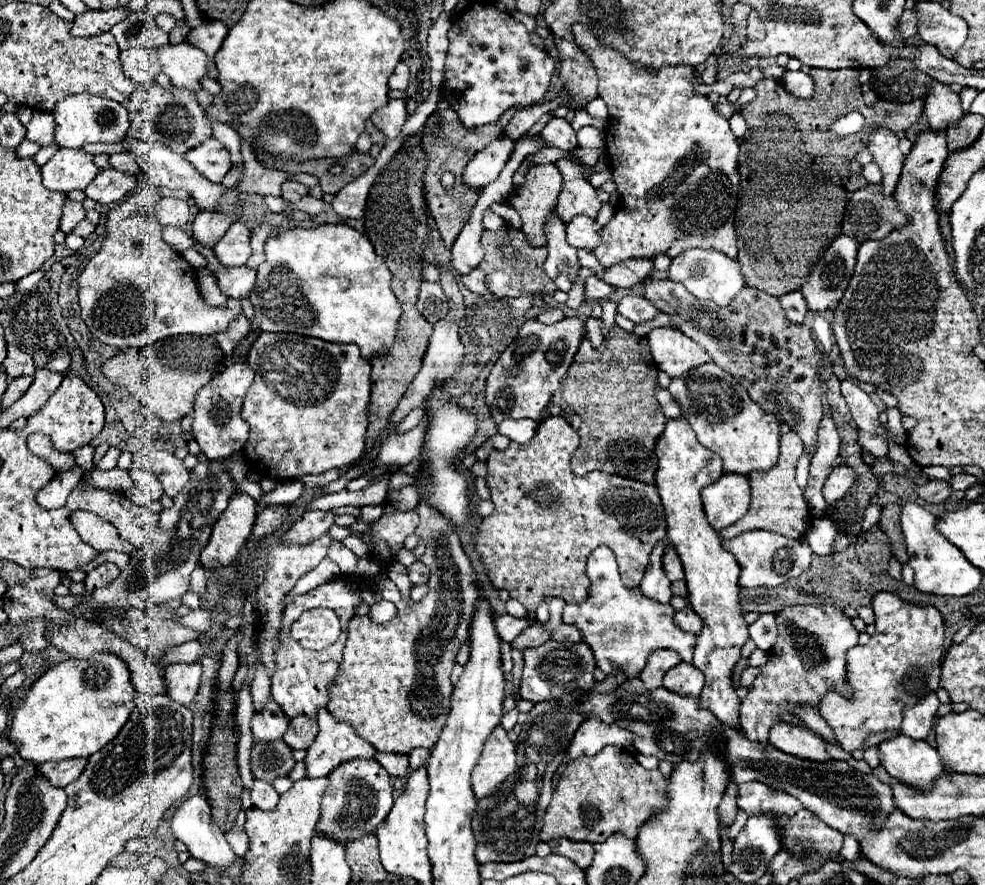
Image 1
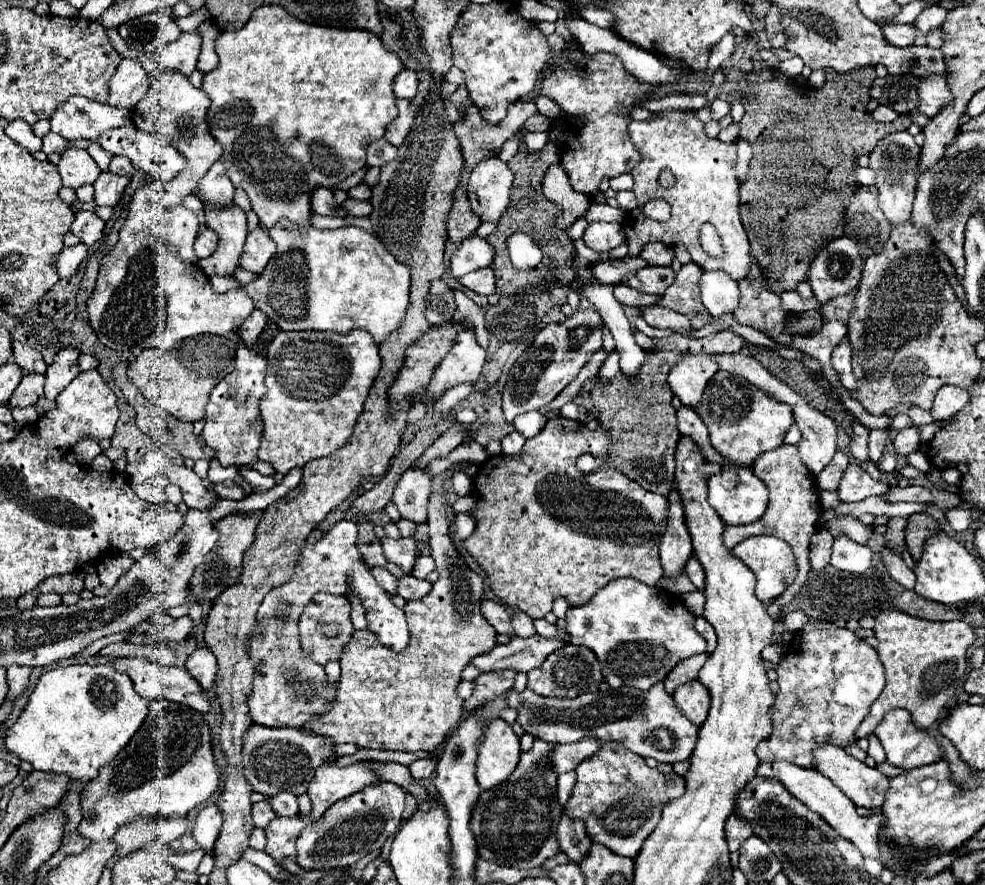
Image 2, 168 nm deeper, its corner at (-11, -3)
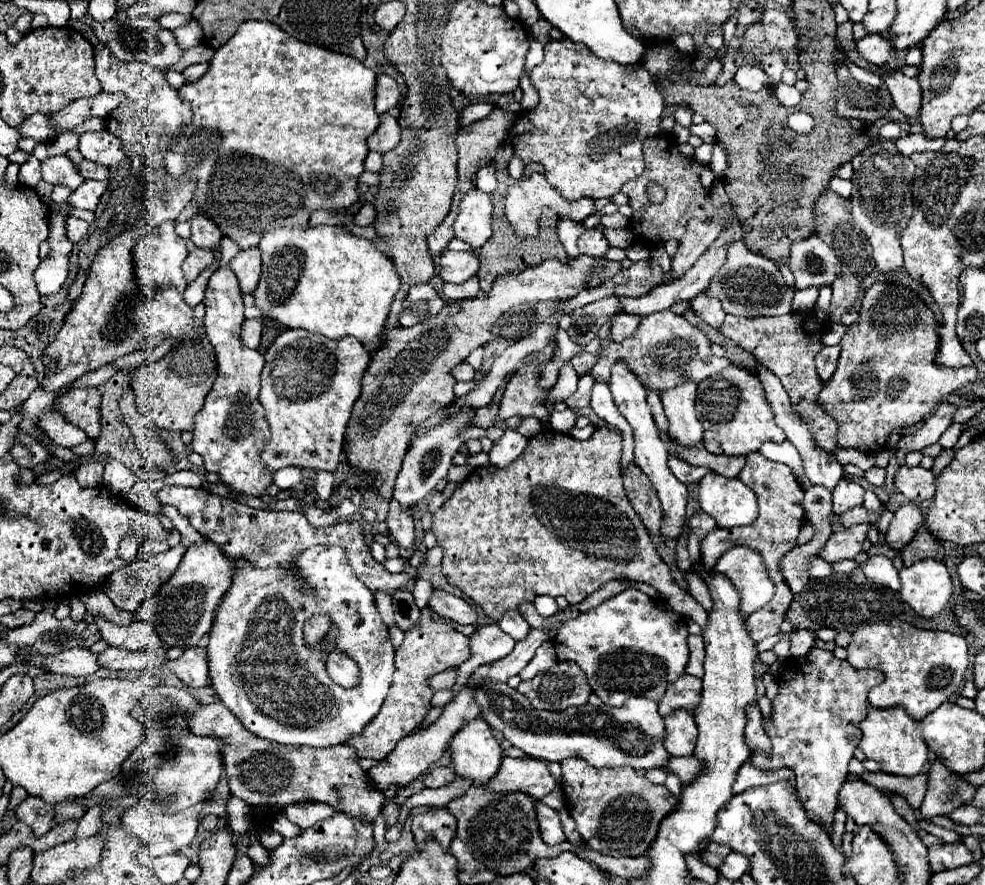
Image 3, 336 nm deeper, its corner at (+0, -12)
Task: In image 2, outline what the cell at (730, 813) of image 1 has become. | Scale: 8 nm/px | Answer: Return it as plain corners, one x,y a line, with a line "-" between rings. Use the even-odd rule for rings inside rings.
730,814
730,818
726,820
726,840
728,840
728,846
730,846
730,852
738,850
742,846
742,842
752,836
752,824
748,820
744,820
742,816
736,816

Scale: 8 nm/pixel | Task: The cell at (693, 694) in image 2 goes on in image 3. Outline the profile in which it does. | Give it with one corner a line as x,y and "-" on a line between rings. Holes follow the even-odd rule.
677,709
665,719
663,747
669,755
691,755
697,741
697,727
691,713

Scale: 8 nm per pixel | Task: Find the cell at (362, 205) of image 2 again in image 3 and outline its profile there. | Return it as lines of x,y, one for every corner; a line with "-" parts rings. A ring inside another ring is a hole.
365,203
365,205
359,209
359,213
355,215
355,225
359,225
359,227
373,225
373,223
375,223
375,219
377,219
377,213
375,213
373,205

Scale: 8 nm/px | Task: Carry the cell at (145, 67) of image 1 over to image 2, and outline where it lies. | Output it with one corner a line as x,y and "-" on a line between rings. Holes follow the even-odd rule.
124,58
110,80
108,104
132,110
146,96
148,84
148,72
140,64
140,60

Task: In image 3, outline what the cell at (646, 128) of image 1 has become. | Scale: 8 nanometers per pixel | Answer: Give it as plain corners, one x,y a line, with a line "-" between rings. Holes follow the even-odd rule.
663,133
659,137
645,139
643,159
645,159
643,173
621,187
621,193
625,193
631,199
631,207
633,207
631,227
635,231
635,237
647,245
665,243
667,239
679,241
691,217
707,219
707,215
701,209
701,203
705,201
711,183
715,183
715,175
709,167
697,163
695,159
687,159
687,157
683,159
683,155
677,149
677,141
673,133
-
655,181
665,189
665,199
661,203
651,203
647,197
647,187
649,183
655,183

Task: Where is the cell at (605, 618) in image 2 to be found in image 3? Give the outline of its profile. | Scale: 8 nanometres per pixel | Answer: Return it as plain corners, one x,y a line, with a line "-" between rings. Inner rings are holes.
629,587
621,591
619,595
603,601
599,607
581,613
577,619
567,621
561,627
559,635
555,637
553,647
557,651
559,661
575,661
583,669
593,693
597,693
605,705
621,707
625,699
637,697
637,695
653,699
653,701
661,701
667,685
685,673
685,665
689,659
687,635
689,631
687,631
685,619
673,613
673,609
669,609
665,601
653,599

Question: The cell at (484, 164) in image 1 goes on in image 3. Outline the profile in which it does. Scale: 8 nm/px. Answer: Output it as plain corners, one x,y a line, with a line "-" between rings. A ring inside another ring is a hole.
471,189
459,203
459,213
453,223
455,237
471,245
473,251
481,249
491,237
491,215
493,205
489,193

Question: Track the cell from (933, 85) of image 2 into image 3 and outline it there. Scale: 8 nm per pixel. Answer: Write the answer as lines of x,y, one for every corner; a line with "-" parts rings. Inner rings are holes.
893,71
887,75
887,91
893,97
895,107
905,113
907,117
913,117
921,109
921,85
915,77
905,77
899,71

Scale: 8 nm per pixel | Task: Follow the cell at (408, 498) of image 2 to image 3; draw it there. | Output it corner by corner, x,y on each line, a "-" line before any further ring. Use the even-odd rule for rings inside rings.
465,409
459,411
447,419
443,419
439,425
435,425
433,429
429,429
427,433
419,435
407,449
405,457
403,457
403,467
397,475
395,481
395,491
393,491
393,499
397,499
403,507
411,507
417,501
425,499
435,485
447,475
449,467
451,467
451,459
453,455
459,451
459,447
463,445
461,439
461,431
467,429
471,425
471,419
475,415
475,409

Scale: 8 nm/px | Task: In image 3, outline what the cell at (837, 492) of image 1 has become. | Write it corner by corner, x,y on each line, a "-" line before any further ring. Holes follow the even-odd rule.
843,477
843,481
833,491
833,513
845,513
853,507
863,505
863,495
865,489
859,483

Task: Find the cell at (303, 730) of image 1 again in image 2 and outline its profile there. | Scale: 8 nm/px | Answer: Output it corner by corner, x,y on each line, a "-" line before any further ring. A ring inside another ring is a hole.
432,476
426,524
430,528
428,544
440,578
428,596
408,600
404,606
410,644
404,652
394,652
382,646
370,630
354,632
340,660
342,676
334,706
330,712
306,722
300,728
304,734
356,744
360,748
432,752
442,746
448,734
460,724
464,712
464,700
456,692
460,674
476,656
496,646
496,630
480,612
484,592
482,578
466,566
452,542
452,522
448,520
446,490
440,476

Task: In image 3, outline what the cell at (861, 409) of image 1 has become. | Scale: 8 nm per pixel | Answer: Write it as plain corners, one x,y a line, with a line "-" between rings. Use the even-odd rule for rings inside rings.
839,345
835,347
823,347
817,357
815,357
815,363
817,363
817,373
823,381
829,381
829,377
833,375
835,367
837,367
837,361
839,361

